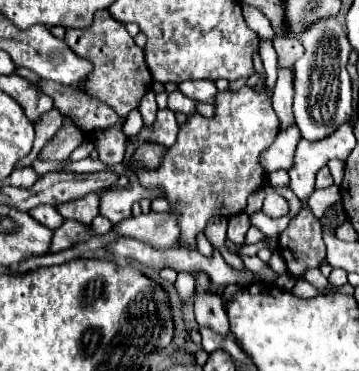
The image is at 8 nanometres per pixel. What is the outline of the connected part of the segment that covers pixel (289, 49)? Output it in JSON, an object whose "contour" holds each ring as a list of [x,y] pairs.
{"contour":[[[274,37],[273,46],[281,68],[292,68],[304,54],[304,47],[297,38]]]}

